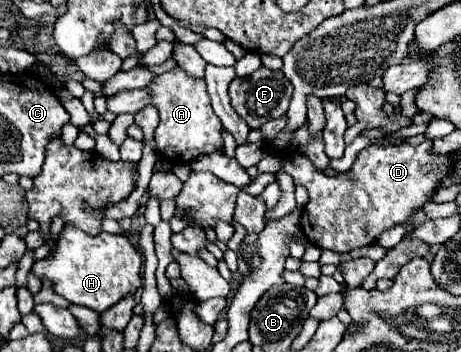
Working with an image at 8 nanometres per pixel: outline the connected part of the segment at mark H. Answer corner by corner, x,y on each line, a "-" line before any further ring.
65,223
51,253
45,259
35,261
31,273
35,273
41,281
51,281
53,291
69,303
103,313
115,305
119,297
135,293
135,289
141,287
141,265
143,257
125,235
99,233
91,237
75,225

